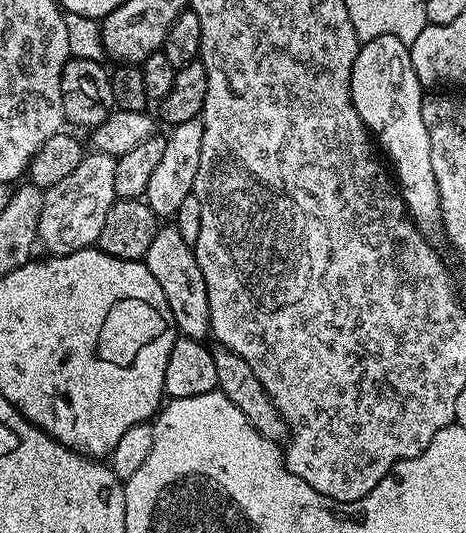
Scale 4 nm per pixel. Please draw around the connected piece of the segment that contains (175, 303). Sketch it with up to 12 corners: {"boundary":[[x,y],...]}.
{"boundary":[[174,225],[143,261],[186,339],[211,331],[207,285]]}

